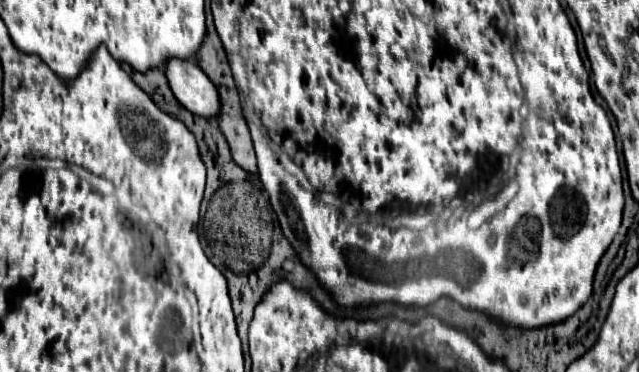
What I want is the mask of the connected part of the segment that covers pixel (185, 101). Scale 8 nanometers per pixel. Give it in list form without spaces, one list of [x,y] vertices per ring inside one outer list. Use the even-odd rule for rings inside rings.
[[[172,58],[164,66],[164,74],[172,94],[186,110],[204,118],[216,118],[220,110],[220,96],[196,60]]]

